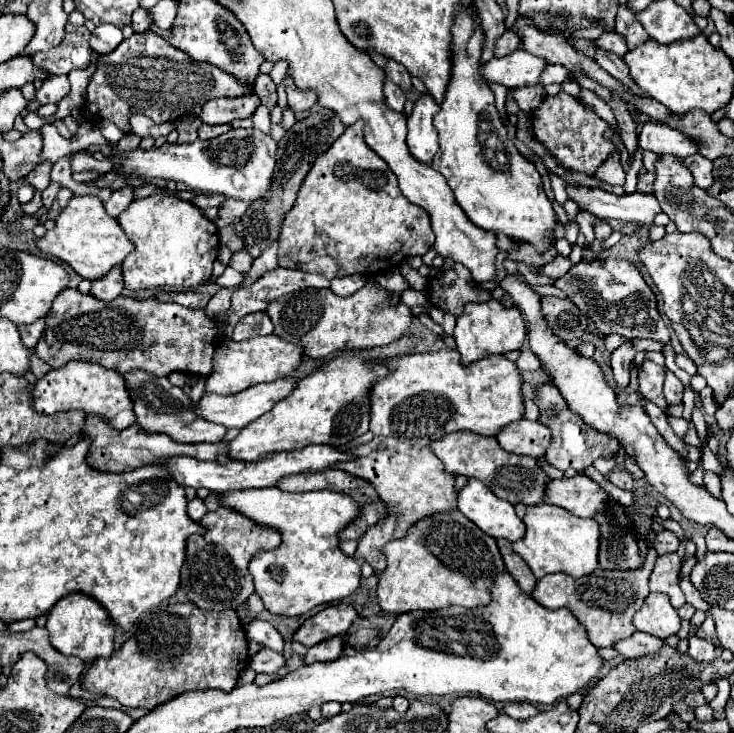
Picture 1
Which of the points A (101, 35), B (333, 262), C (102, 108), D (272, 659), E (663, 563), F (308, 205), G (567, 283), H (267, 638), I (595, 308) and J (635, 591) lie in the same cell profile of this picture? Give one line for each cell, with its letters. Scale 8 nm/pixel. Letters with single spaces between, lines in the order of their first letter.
A
B F
C
D
E
G I
H
J

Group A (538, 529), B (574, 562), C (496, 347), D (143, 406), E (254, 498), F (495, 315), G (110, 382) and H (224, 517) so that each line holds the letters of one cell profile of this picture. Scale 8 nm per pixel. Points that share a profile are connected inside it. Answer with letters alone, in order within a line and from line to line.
A B
C F
D
E
G
H

